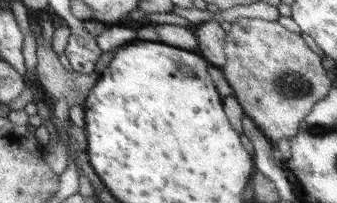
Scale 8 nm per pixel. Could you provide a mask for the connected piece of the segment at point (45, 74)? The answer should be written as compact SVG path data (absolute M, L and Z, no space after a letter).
M33 21L28 22L29 32L35 42L37 64L35 74L45 92L46 98L68 104L68 108L75 104L82 105L89 89L96 83L98 74L79 74L73 70L65 70L57 60L56 54L43 38L42 28Z

